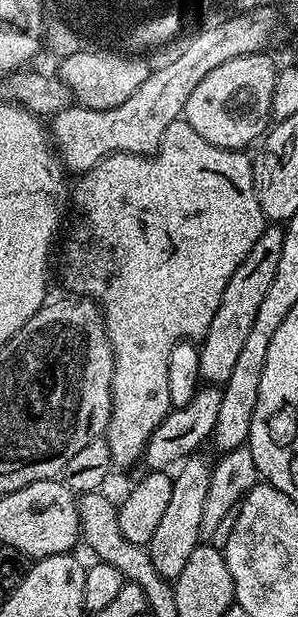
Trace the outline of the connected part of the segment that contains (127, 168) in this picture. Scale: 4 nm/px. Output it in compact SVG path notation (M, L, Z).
M181 117L165 129L158 151L150 155L110 155L82 172L79 184L74 184L73 214L67 236L66 231L62 236L63 279L76 296L92 299L103 312L103 324L115 355L111 416L105 438L116 468L131 467L142 460L149 437L171 407L169 353L178 343L206 336L229 277L237 273L237 265L249 257L249 249L261 237L265 216L255 192L253 159L247 154L243 149L230 151L205 141Z

